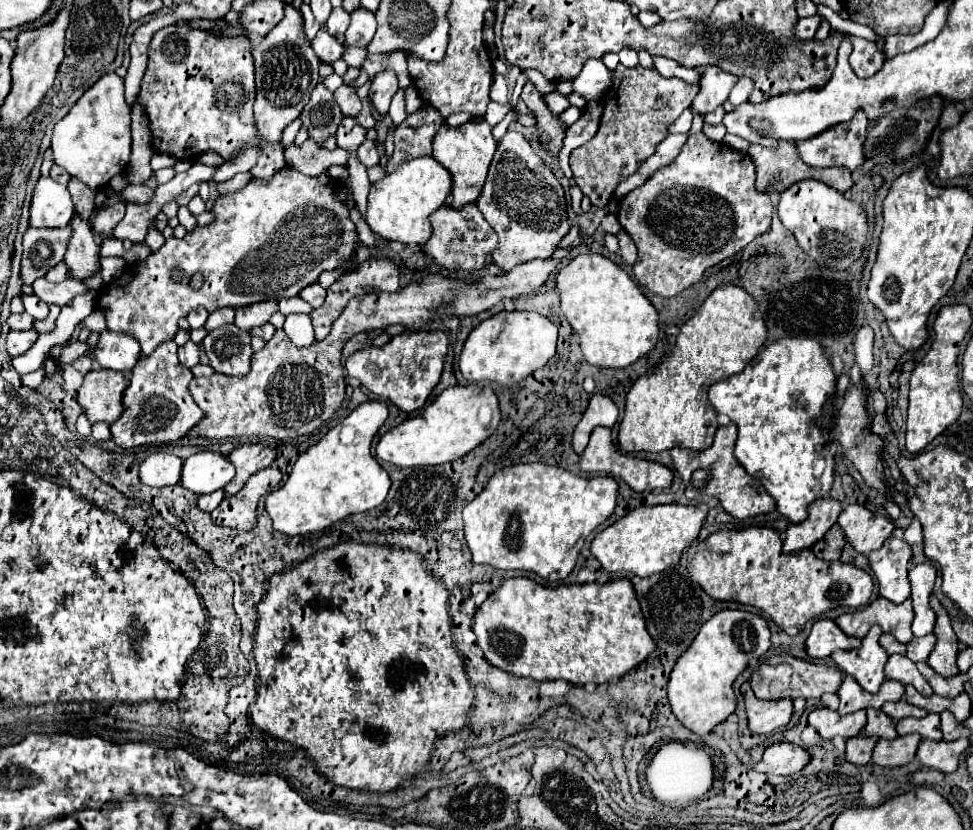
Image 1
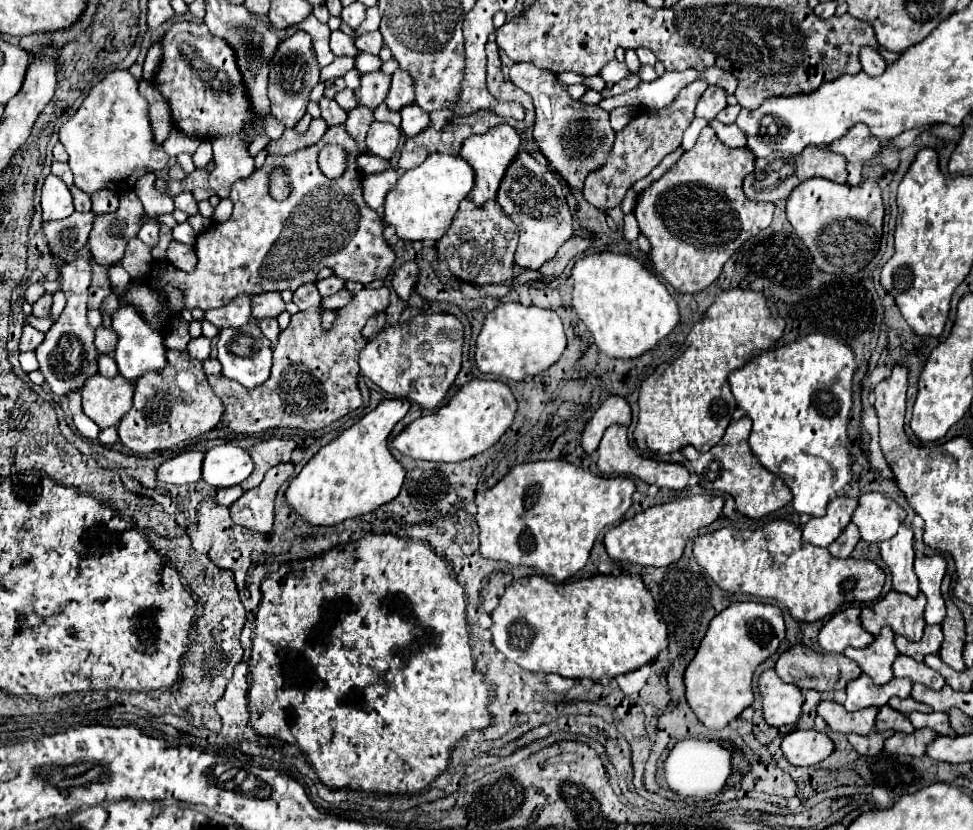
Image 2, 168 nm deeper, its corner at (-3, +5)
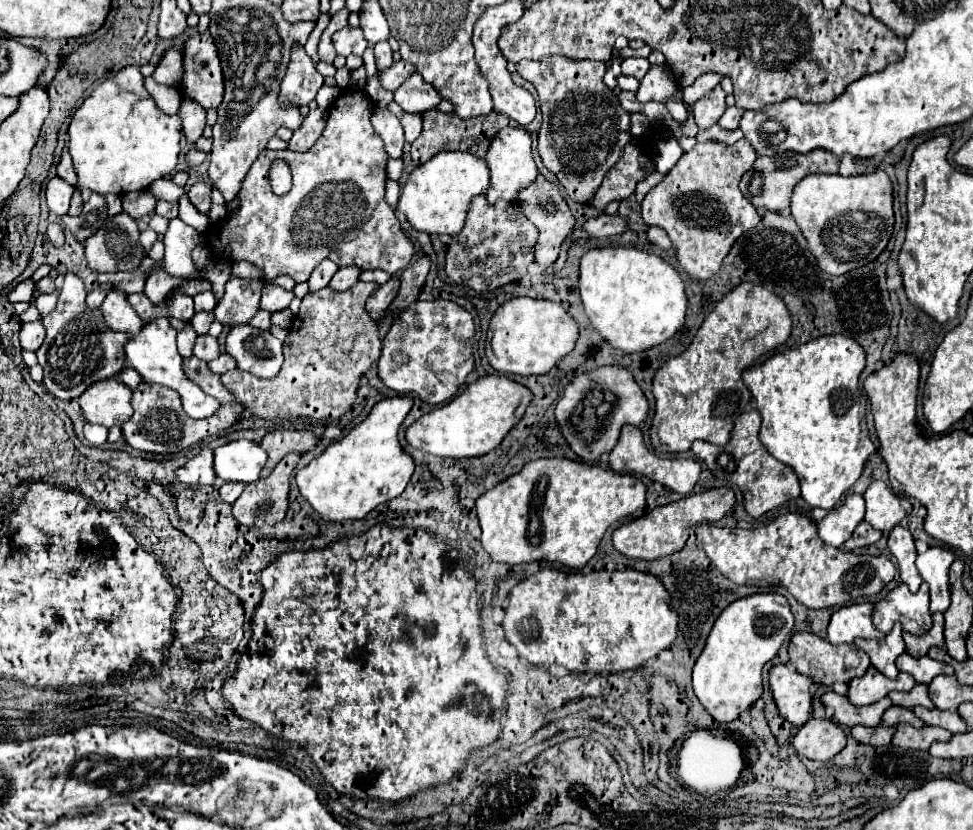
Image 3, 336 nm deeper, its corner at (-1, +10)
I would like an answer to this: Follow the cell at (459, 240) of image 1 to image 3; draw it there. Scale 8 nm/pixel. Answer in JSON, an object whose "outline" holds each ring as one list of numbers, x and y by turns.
{"outline":[[478,194,468,206,464,228,452,236,452,242,446,248,446,274,452,282,476,292,516,282,526,274,528,264,534,260,532,250,536,236,538,230,534,230,534,226,522,216,518,204,508,200,488,204,484,194]]}

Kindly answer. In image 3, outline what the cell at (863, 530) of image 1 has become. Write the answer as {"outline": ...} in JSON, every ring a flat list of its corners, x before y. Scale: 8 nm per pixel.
{"outline":[[874,480,868,486,868,490,864,492,864,500,866,500,864,520,880,532,890,532,906,516,902,498,894,490,890,490,882,480]]}

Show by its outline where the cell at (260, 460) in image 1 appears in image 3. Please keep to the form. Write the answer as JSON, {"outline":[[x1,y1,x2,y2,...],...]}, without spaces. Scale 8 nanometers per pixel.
{"outline":[[274,430,274,432,268,432,260,442,264,452,268,454,268,460,260,472,260,478,266,478,286,454,290,454,290,452,304,454,304,452,312,450,316,446,316,442,318,442,318,438,308,430]]}

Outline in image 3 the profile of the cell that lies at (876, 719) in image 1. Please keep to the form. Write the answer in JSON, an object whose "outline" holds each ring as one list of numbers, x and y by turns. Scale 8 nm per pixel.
{"outline":[[890,706,890,708,882,714,882,722,880,722,880,724,882,724,882,726,896,726,896,724,900,724,900,722,912,724,914,728,924,726,922,720,918,720,912,710,902,708,902,706]]}

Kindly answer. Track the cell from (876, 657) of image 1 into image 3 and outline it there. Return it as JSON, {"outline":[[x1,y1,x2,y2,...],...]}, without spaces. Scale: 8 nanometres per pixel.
{"outline":[[894,624,892,632,884,636,884,640,854,640,854,644,858,648,862,648,872,666,882,672,884,676,888,678,896,678,898,676,898,668,894,664,894,660,904,654,904,640,902,640,902,626,900,624]]}

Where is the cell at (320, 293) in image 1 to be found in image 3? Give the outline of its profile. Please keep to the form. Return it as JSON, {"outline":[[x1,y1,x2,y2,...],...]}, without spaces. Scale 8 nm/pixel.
{"outline":[[346,266,346,268,340,268,334,276,332,276,332,280,330,280,330,284,328,284,328,288,330,290,334,290,334,292,342,292,342,290,348,290,348,288,352,288,356,282,358,282,358,268,352,268,352,266]]}

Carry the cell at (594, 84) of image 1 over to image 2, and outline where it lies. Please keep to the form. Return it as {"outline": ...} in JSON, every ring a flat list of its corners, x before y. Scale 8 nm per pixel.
{"outline":[[610,61,608,65,604,65,604,69,600,71,600,77,606,81,606,83,618,83,620,79,628,77,630,75,630,69,626,67,626,63,620,63,620,61]]}

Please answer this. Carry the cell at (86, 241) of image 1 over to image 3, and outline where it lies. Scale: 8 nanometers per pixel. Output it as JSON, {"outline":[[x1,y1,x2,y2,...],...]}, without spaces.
{"outline":[[72,272,64,276,58,304,42,318,42,324,46,328,46,338,36,354,38,364,44,368,44,386,52,396,60,400,78,398,94,382,112,378,122,370,126,360,124,344,130,334,112,332,100,318,94,318,94,312,86,306,86,290,80,276]]}

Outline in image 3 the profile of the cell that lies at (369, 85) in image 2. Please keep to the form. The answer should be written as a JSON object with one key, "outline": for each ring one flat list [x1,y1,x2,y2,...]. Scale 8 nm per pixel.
{"outline":[[400,60,400,62,392,64,390,68,378,72,378,80,384,90,394,90,406,80,406,76,410,76,410,72,416,72,416,68,412,64,406,64]]}

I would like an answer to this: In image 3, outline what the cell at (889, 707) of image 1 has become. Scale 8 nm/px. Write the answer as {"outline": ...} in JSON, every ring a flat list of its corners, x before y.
{"outline":[[916,684,910,692,890,692,888,698,896,706,906,706,906,708,914,708,914,706,934,708,932,700,928,698,928,686,926,684]]}

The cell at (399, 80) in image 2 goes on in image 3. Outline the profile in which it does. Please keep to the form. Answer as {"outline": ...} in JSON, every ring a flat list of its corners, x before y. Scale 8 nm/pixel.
{"outline":[[414,72,412,76,406,78,406,82,402,86,398,86,394,90,394,102,404,110,404,112,426,112,438,106,440,96,438,92,434,92,434,88,430,84,426,84,422,80,422,76,418,72]]}

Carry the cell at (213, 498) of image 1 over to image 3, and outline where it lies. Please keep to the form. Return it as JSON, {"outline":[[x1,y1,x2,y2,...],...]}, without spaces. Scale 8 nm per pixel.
{"outline":[[224,482,224,484,220,486,220,496,222,496,224,502,234,504,236,498,242,494,242,490,244,490,244,484,230,484,230,482]]}

